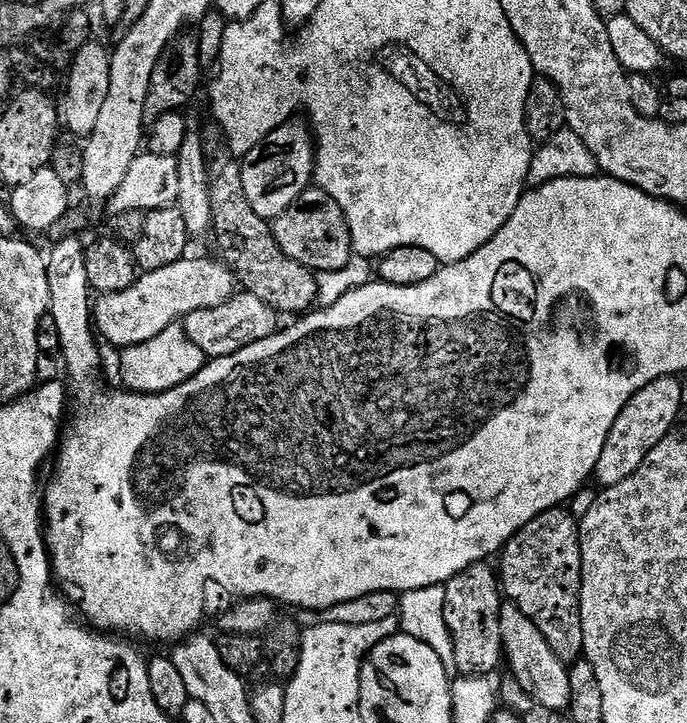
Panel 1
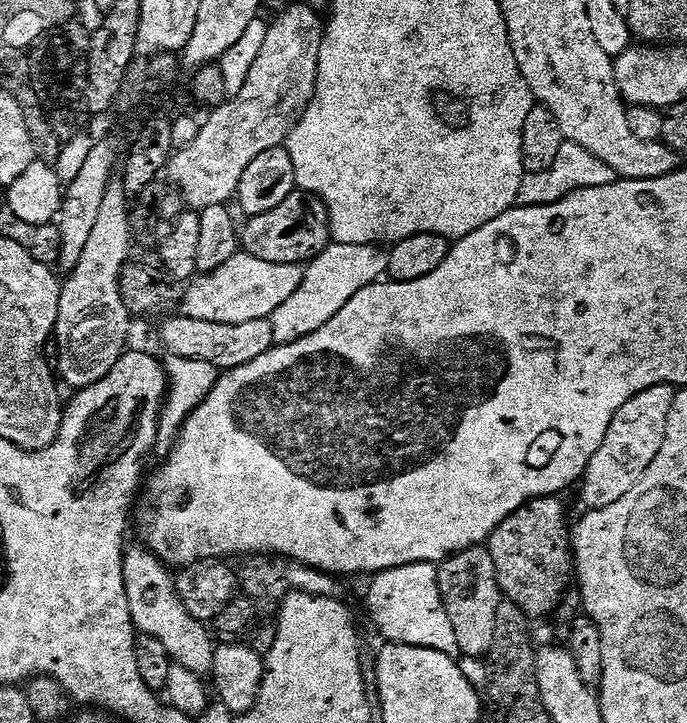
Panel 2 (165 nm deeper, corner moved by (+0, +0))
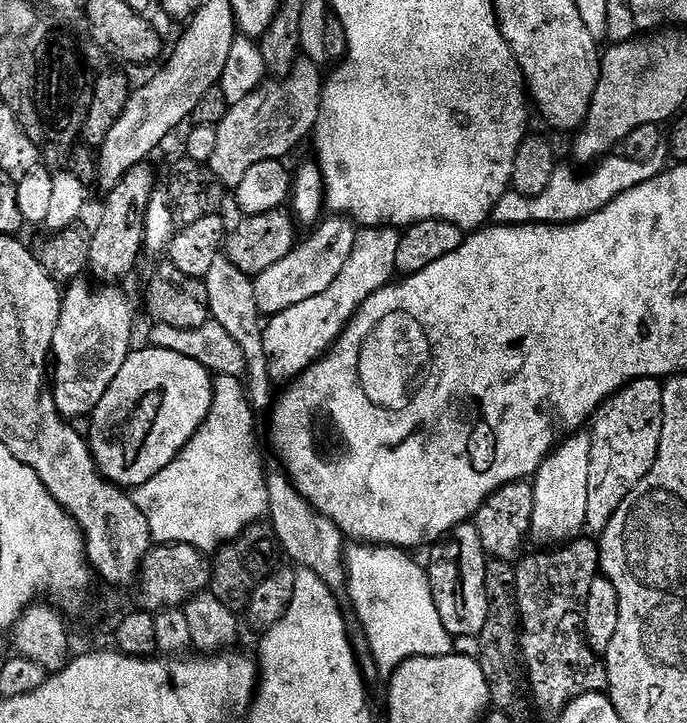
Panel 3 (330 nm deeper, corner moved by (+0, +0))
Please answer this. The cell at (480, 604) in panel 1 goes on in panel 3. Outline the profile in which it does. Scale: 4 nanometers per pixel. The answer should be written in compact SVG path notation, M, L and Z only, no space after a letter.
M475 523L460 524L452 529L437 548L440 549L433 554L432 565L427 565L426 571L434 594L434 606L438 606L438 618L442 618L442 626L446 626L446 630L454 638L458 636L479 637L480 631L486 626L486 618L488 617L486 566L488 565L489 557L482 546L482 538L478 538Z

